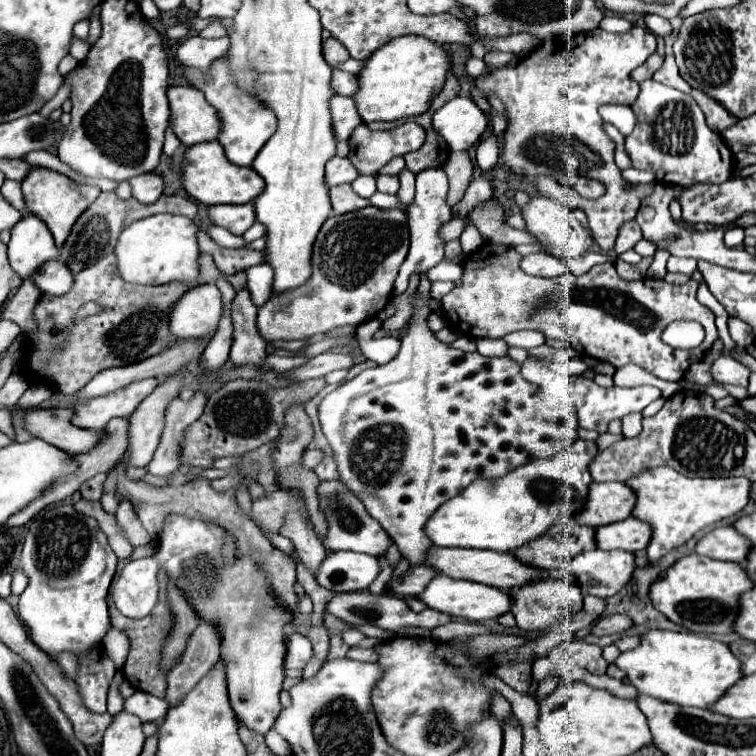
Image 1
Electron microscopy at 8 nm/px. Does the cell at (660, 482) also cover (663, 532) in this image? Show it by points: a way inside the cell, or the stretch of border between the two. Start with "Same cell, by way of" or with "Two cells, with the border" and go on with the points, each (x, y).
Same cell, by way of (650, 485), (662, 516)

